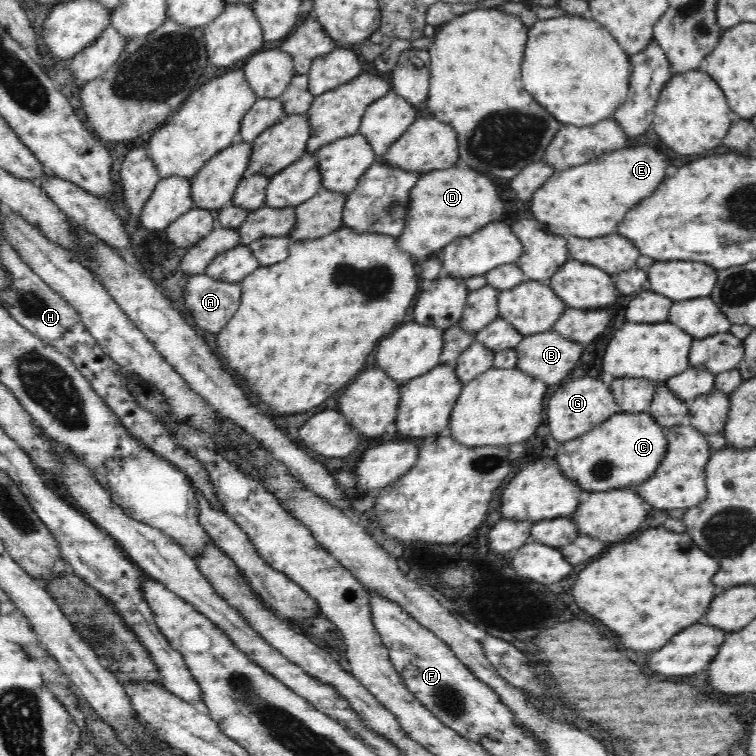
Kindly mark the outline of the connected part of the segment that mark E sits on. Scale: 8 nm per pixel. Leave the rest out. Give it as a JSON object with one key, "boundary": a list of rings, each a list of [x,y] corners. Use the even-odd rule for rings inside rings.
{"boundary":[[[636,146],[603,154],[582,166],[572,166],[562,172],[554,172],[548,182],[538,188],[532,196],[532,214],[542,222],[546,230],[558,236],[598,238],[612,234],[624,214],[634,208],[640,200],[650,196],[658,184],[666,178],[668,162],[652,146]]]}

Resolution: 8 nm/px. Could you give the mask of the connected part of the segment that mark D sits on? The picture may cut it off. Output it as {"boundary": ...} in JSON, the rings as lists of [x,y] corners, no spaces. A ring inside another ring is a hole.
{"boundary":[[[470,166],[431,170],[421,174],[416,186],[410,190],[406,227],[395,241],[398,242],[398,248],[410,254],[415,264],[422,263],[440,254],[454,239],[470,236],[482,226],[500,220],[502,212],[504,204],[494,182],[486,176],[480,176]]]}

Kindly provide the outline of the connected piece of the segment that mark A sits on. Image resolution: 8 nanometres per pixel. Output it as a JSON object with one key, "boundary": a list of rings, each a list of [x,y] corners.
{"boundary":[[[205,272],[188,278],[183,301],[198,332],[218,334],[238,310],[241,283],[213,280]]]}

